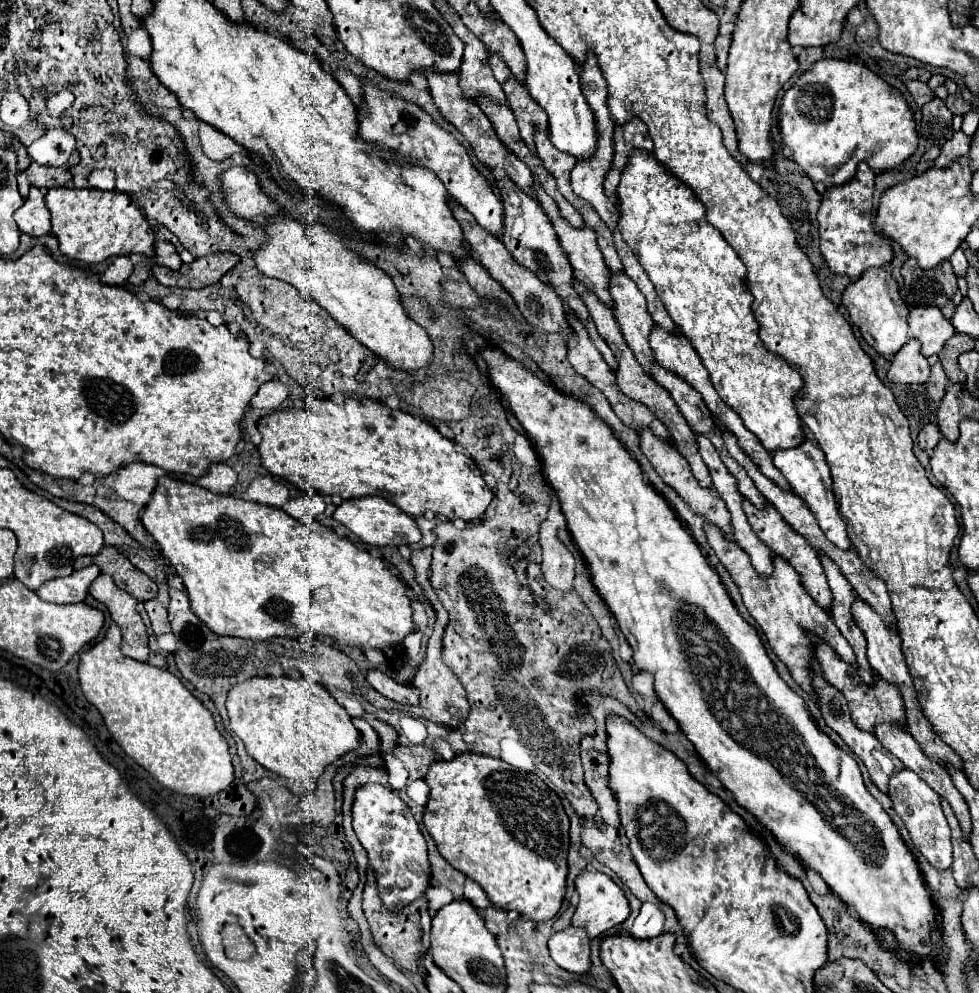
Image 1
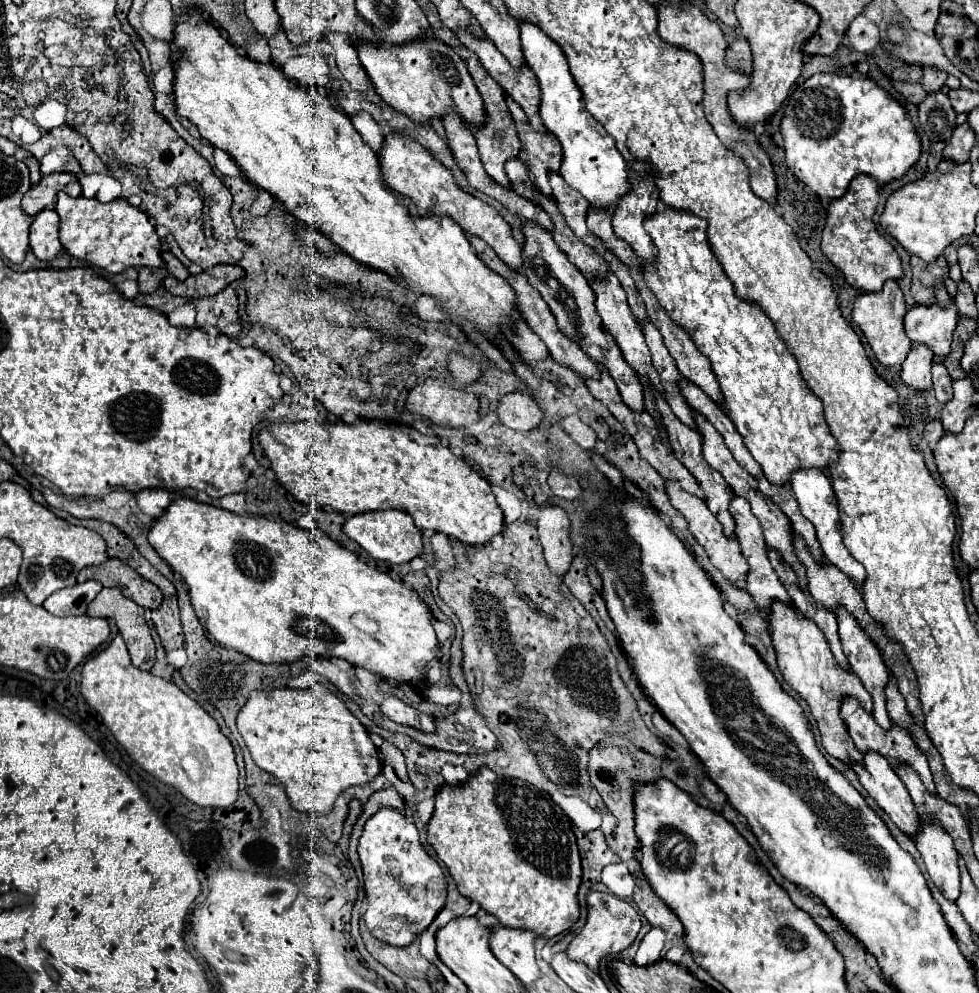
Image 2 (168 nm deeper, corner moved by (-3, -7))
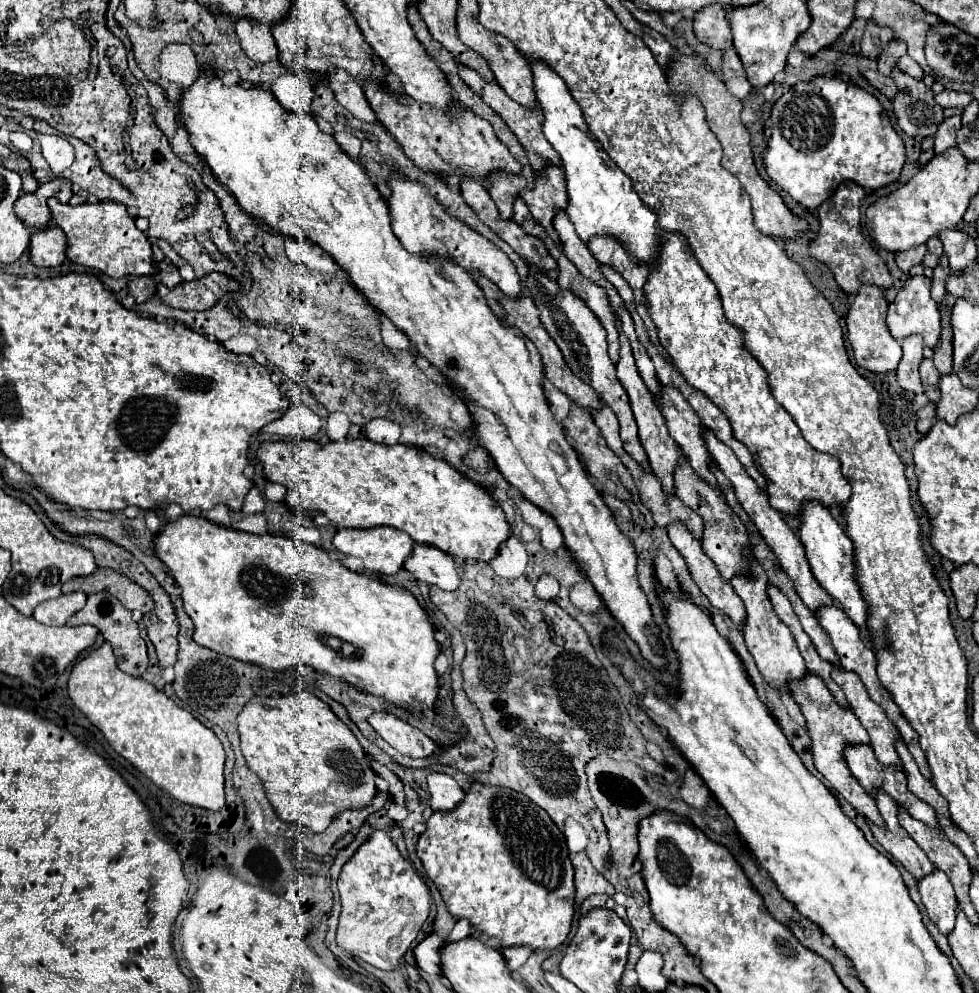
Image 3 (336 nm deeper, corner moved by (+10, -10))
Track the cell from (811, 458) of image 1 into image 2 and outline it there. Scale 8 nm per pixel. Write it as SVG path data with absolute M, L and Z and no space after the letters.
M803 469L803 471L795 471L791 475L791 489L793 495L797 497L799 509L803 513L803 517L807 521L811 521L815 525L817 531L817 541L823 549L823 557L831 563L837 565L839 571L843 571L857 587L861 587L861 583L865 581L865 567L861 567L861 563L857 563L847 547L843 545L843 537L841 537L841 521L839 521L839 507L837 507L837 499L835 499L835 491L829 483L829 477L819 471L819 469Z

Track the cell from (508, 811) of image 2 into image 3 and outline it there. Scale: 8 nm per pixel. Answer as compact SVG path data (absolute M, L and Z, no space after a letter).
M472 782L470 790L466 792L464 800L448 812L436 810L428 820L426 820L426 830L420 834L418 838L418 858L422 860L428 876L432 878L432 882L436 884L436 888L440 890L448 910L452 916L456 918L466 918L476 930L494 936L502 942L502 946L528 946L532 950L550 950L560 946L572 926L572 916L574 916L574 870L568 858L568 848L566 848L566 840L564 834L560 832L560 828L556 826L556 822L546 814L546 810L542 810L540 806L536 806L528 796L514 792L510 788L502 788L502 786L486 786L480 782Z

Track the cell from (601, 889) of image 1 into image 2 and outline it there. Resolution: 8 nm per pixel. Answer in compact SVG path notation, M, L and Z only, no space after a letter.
M593 891L587 895L587 923L567 947L567 957L591 967L591 971L597 973L601 959L625 951L635 941L639 929L641 929L641 917L633 905L611 893Z

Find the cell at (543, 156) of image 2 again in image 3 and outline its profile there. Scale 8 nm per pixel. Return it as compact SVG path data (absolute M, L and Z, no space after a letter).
M546 164L544 168L536 170L536 182L532 190L522 190L522 198L528 204L532 216L548 230L550 238L556 240L556 244L560 244L554 226L552 226L552 218L556 208L564 210L564 172L560 170L560 166L554 164Z

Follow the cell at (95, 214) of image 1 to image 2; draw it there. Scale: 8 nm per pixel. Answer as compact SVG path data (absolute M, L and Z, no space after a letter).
M57 195L55 211L61 217L61 243L71 257L89 261L109 273L123 273L129 267L161 267L161 239L149 223L145 211L131 207L127 199L119 197L109 203L87 197Z

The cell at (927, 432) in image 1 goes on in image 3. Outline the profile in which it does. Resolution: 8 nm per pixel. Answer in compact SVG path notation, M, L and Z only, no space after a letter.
M930 402L926 408L922 408L922 410L918 412L916 428L918 428L918 432L920 432L922 436L926 436L928 430L934 426L934 422L936 422L936 408L934 408L934 404Z

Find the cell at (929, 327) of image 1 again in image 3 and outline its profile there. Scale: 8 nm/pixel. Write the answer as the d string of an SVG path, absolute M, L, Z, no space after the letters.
M916 276L916 278L908 278L904 288L898 292L896 300L888 306L888 318L886 324L890 328L890 334L900 342L906 336L912 334L920 334L924 338L924 344L934 348L938 338L940 338L940 312L938 312L938 304L932 300L930 296L930 278L926 276Z

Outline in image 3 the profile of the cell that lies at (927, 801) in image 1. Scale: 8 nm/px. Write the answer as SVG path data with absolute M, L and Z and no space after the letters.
M934 868L932 874L920 878L918 890L930 920L936 922L942 934L948 934L956 918L956 896L950 876L944 874L940 868Z

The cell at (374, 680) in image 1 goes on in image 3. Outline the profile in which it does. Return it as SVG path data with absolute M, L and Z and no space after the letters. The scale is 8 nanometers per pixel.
M374 712L368 722L372 728L398 752L414 756L414 758L426 758L436 750L436 744L418 728L404 722L402 718L390 714L390 712Z

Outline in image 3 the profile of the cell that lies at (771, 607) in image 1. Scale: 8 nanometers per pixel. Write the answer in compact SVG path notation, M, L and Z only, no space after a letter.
M808 672L802 678L790 678L788 688L806 718L806 728L808 728L808 734L812 740L812 754L814 754L816 770L858 810L858 814L870 818L878 826L884 826L884 820L876 808L874 798L868 796L868 792L860 786L860 782L856 782L856 778L852 778L852 772L848 770L848 766L844 762L842 750L846 744L870 744L868 732L860 724L854 710L840 708L840 704L832 696L832 692L826 688L824 680L820 676L816 676L814 672Z

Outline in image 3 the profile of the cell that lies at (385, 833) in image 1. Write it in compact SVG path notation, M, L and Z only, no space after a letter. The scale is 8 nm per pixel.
M374 830L342 866L338 878L342 914L336 944L380 970L394 970L430 916L430 890L412 864L398 852L386 830Z

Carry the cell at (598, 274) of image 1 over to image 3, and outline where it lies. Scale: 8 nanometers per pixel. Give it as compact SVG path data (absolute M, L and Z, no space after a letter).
M616 318L616 328L618 328L618 332L620 332L620 360L618 360L618 364L616 364L616 368L618 368L618 380L620 380L620 384L626 388L628 396L630 396L630 406L632 406L632 412L634 412L634 418L636 418L636 424L638 424L638 436L640 436L642 448L644 448L644 452L646 452L646 456L648 456L648 462L650 462L652 472L662 480L664 490L666 490L666 492L674 492L672 470L674 470L676 462L680 462L682 454L680 454L680 450L678 450L676 440L670 438L670 434L668 434L668 430L666 430L662 412L656 408L652 394L646 390L644 380L640 378L640 372L638 372L638 368L636 368L636 362L634 362L630 344L628 344L628 338L626 338L626 334L620 330L620 318Z

